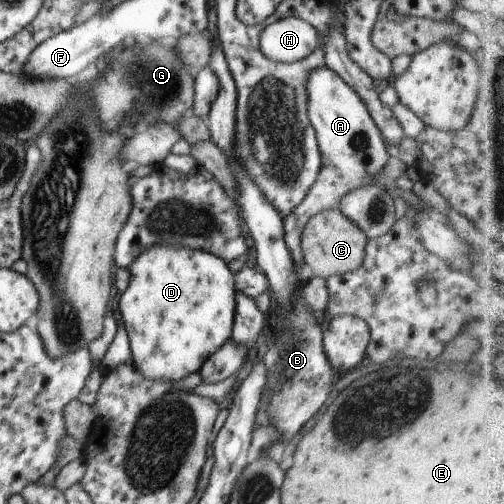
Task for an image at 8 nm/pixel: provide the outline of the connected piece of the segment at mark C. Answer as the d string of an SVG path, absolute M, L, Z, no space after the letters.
M340 209L324 210L310 218L301 234L302 256L309 275L328 280L331 276L346 274L362 266L369 239Z

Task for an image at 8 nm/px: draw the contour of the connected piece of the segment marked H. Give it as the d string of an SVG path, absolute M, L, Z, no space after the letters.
M286 17L266 26L259 43L262 54L268 60L282 63L300 61L321 46L316 28L294 17Z

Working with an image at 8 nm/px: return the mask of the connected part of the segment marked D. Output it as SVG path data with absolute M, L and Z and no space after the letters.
M150 246L130 264L130 283L121 294L119 309L126 329L132 364L136 370L152 380L182 380L190 372L198 372L216 350L220 350L232 336L236 314L234 274L228 265L214 254L177 246Z

